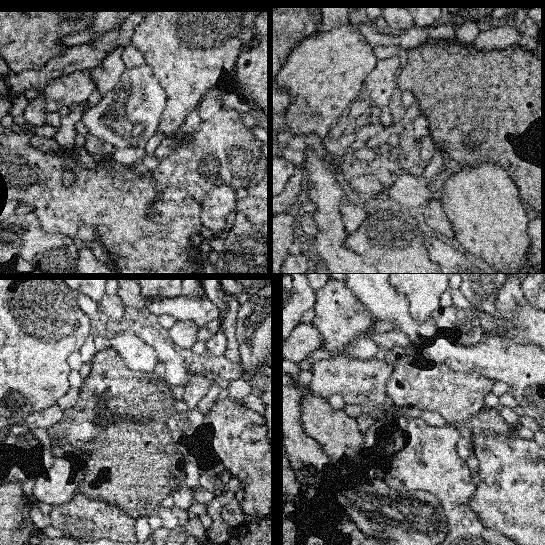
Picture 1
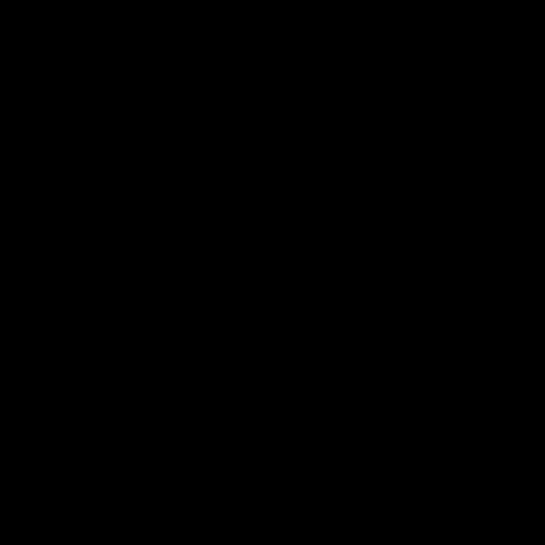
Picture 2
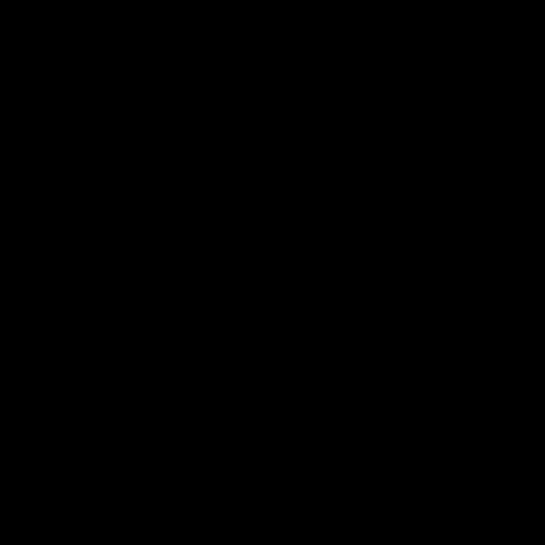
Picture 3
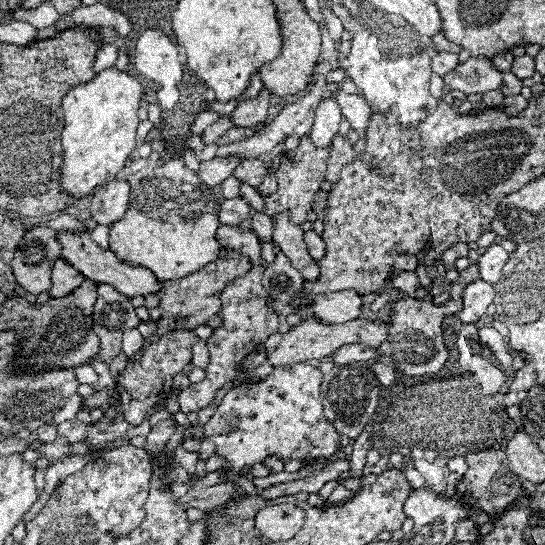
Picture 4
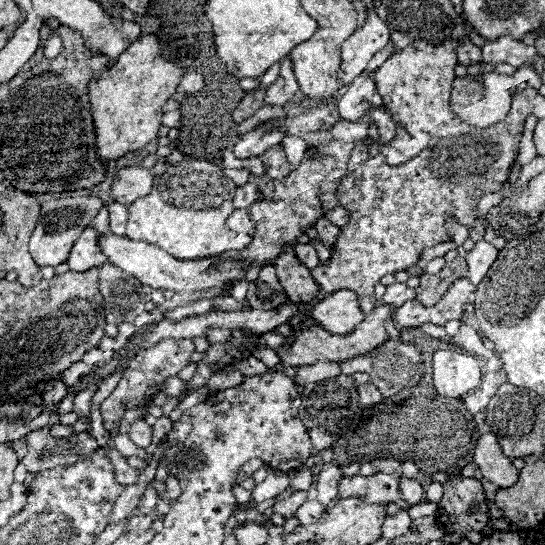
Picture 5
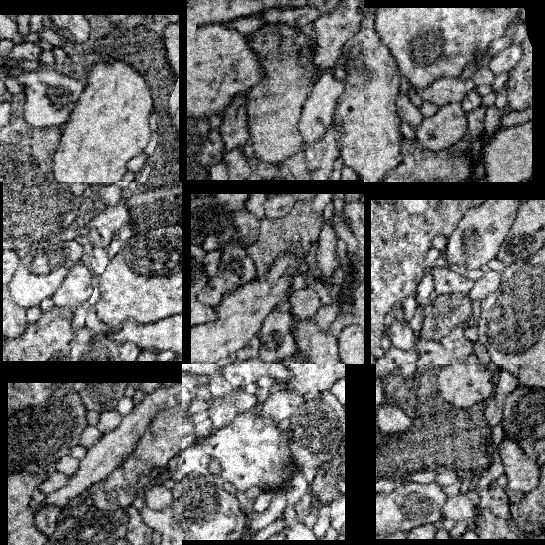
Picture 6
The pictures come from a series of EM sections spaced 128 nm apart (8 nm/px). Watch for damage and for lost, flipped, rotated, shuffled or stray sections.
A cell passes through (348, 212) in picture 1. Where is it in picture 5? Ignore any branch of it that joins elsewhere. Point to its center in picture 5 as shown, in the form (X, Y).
(264, 135)

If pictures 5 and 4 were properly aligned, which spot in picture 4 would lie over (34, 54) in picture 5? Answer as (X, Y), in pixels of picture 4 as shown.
(7, 75)

